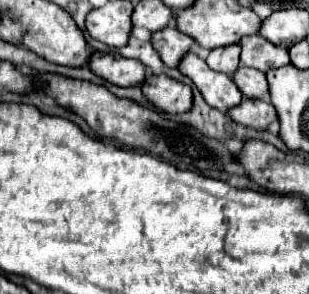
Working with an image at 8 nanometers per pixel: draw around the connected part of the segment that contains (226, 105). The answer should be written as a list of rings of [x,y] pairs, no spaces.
[[[188,53],[188,57],[182,59],[178,69],[194,81],[194,85],[210,107],[226,113],[228,109],[240,105],[242,93],[232,81],[232,77],[212,71],[206,61],[202,61],[196,53]]]

